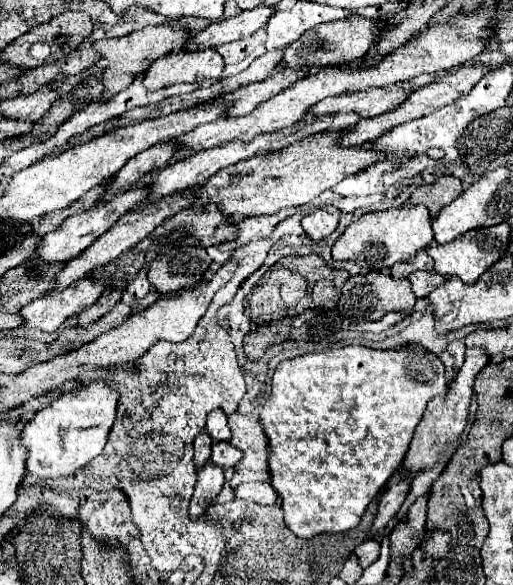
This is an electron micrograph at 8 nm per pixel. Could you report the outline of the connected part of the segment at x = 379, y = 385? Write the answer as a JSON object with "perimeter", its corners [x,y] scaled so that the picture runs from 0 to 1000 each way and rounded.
{"perimeter":[[[673,591],[548,619],[532,639],[528,677],[509,701],[509,725],[524,749],[528,827],[552,855],[559,903],[583,920],[692,903],[719,858],[782,797],[836,684],[867,677],[871,663],[864,619],[821,591],[770,598]]]}

